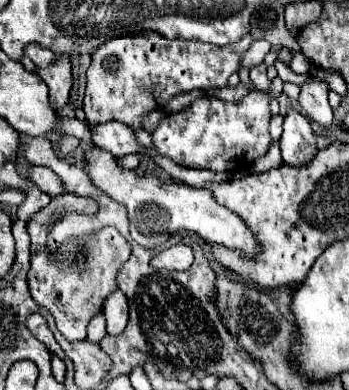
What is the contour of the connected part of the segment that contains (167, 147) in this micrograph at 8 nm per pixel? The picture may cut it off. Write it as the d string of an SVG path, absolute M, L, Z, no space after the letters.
M251 91L239 103L225 103L217 97L201 97L179 113L169 113L153 131L157 153L181 167L233 171L263 157L269 149L269 93Z

